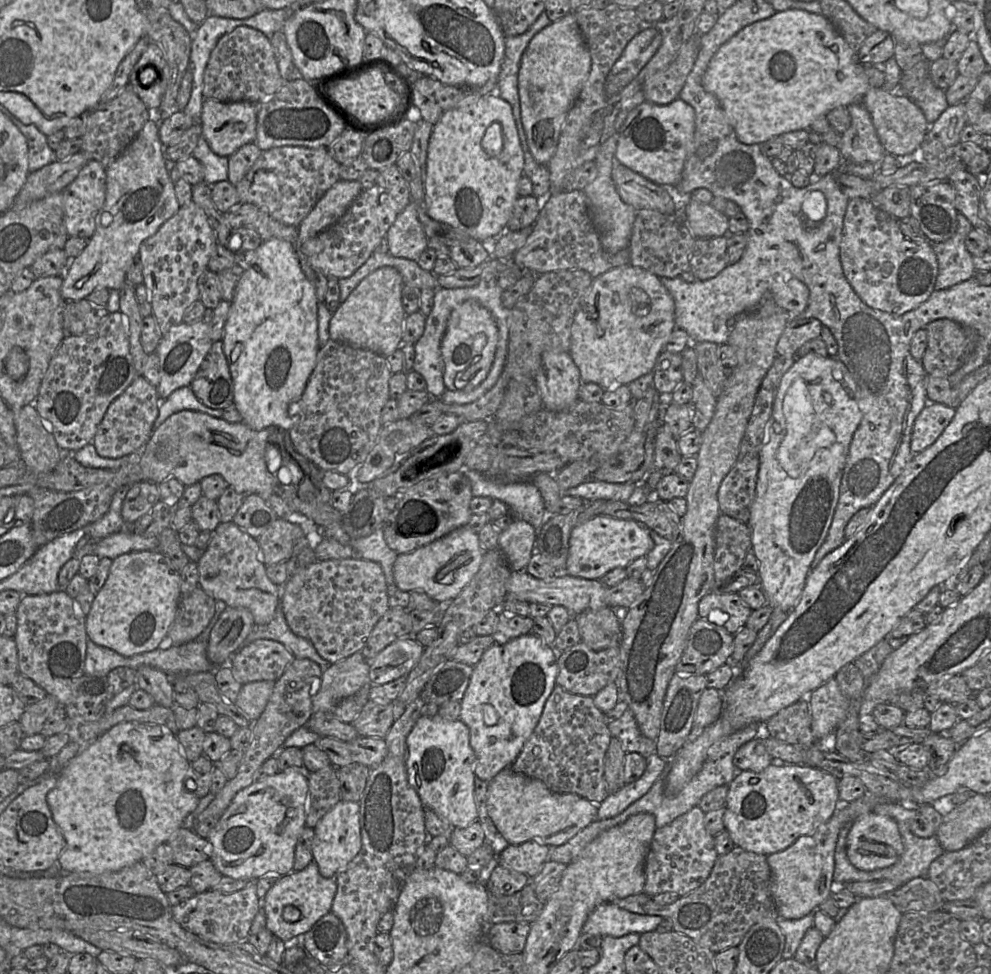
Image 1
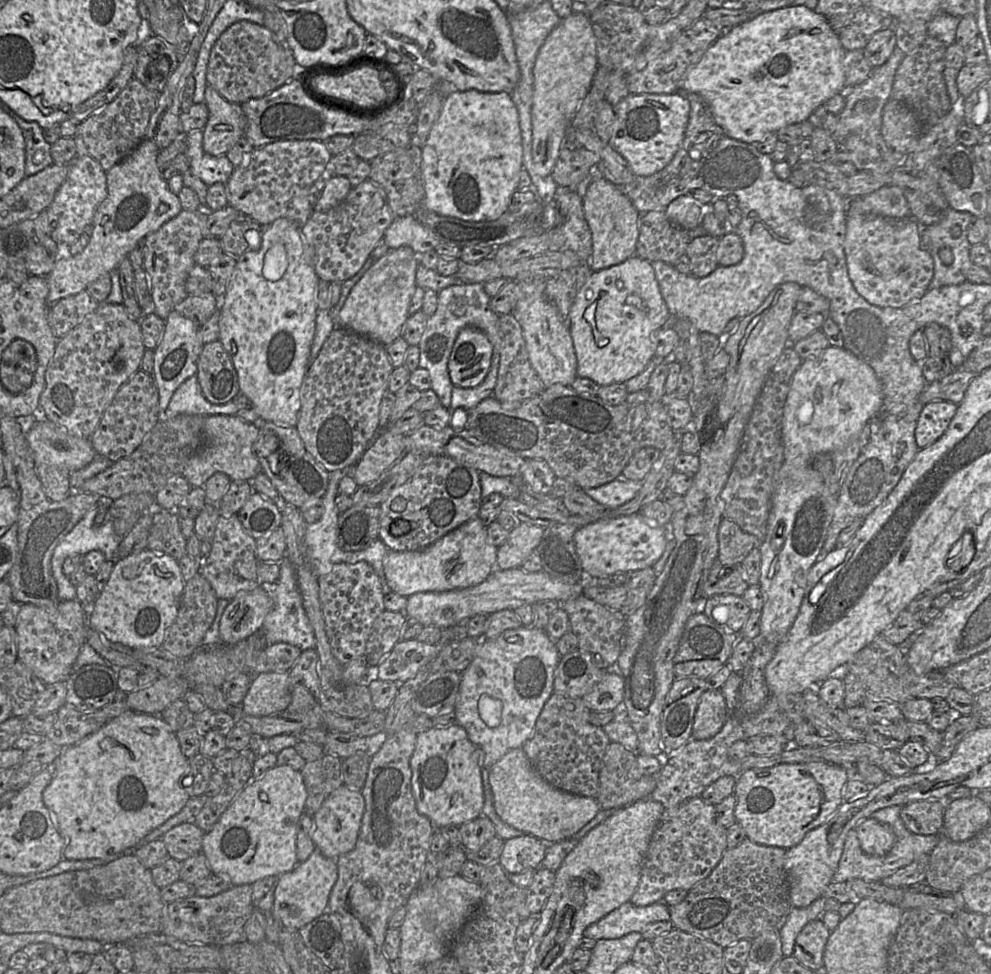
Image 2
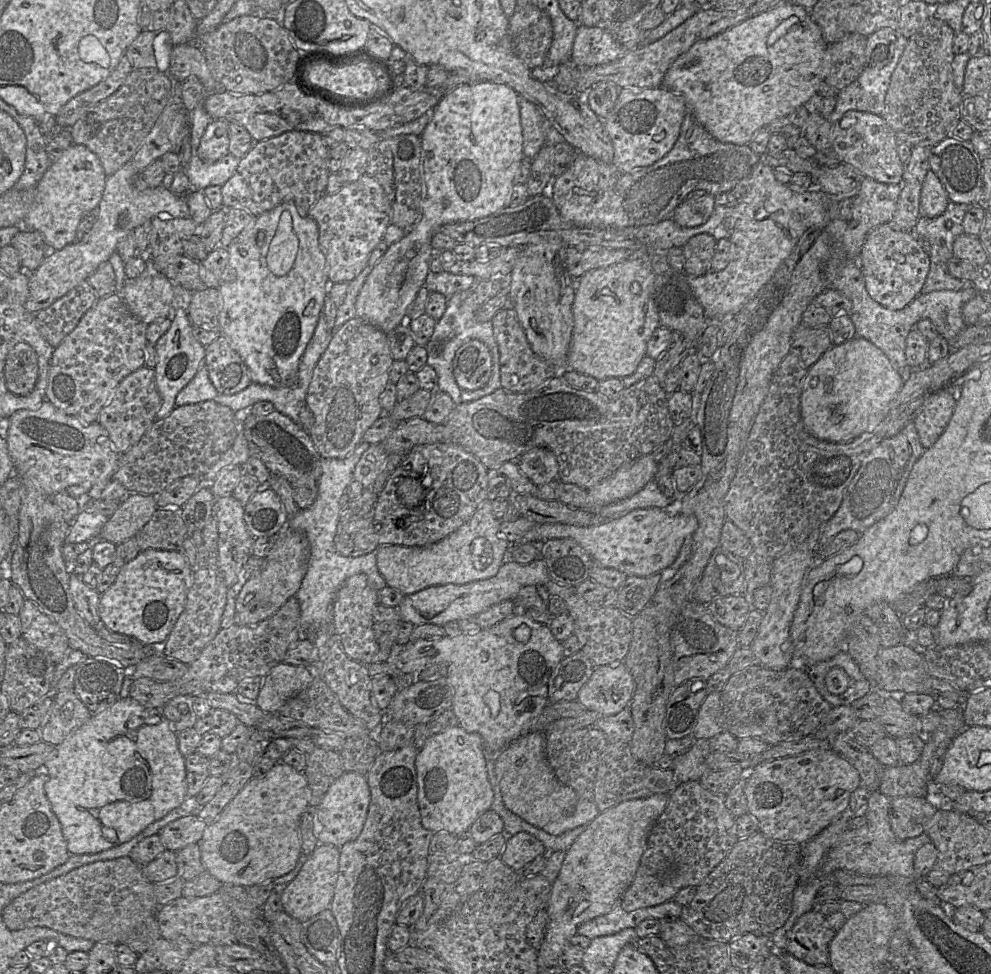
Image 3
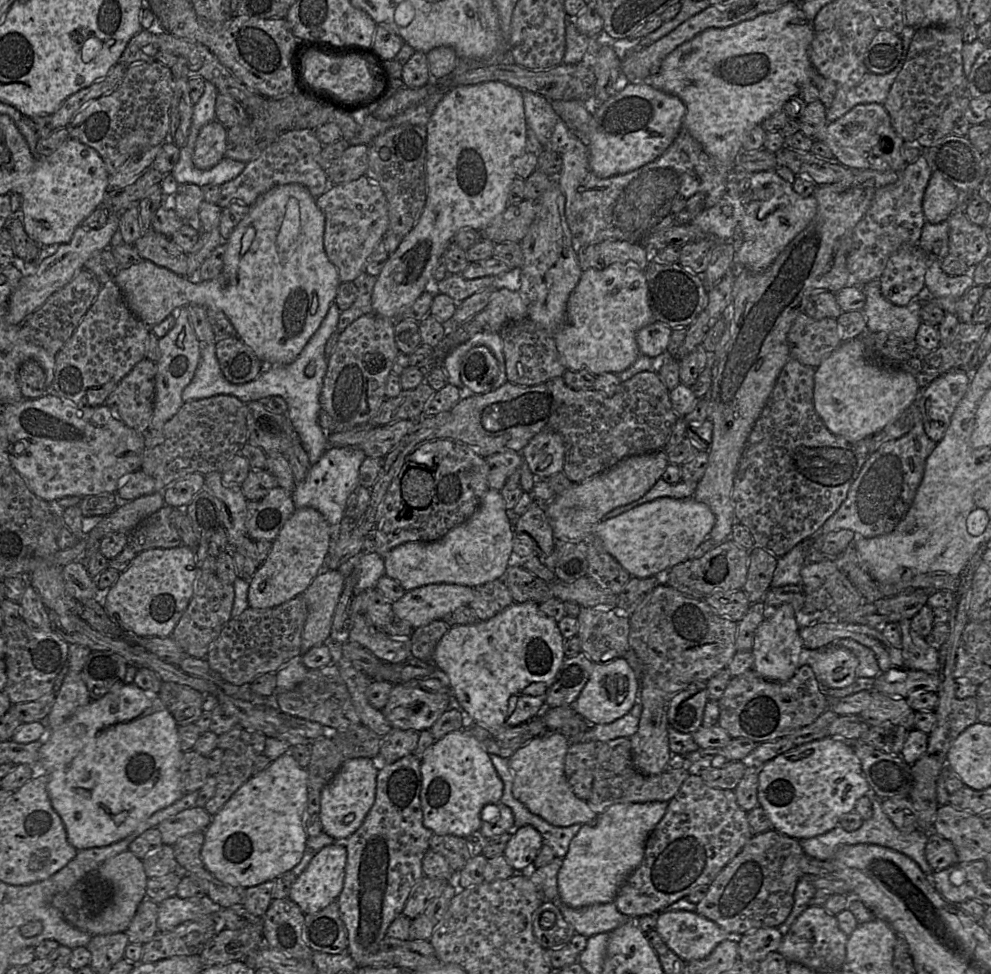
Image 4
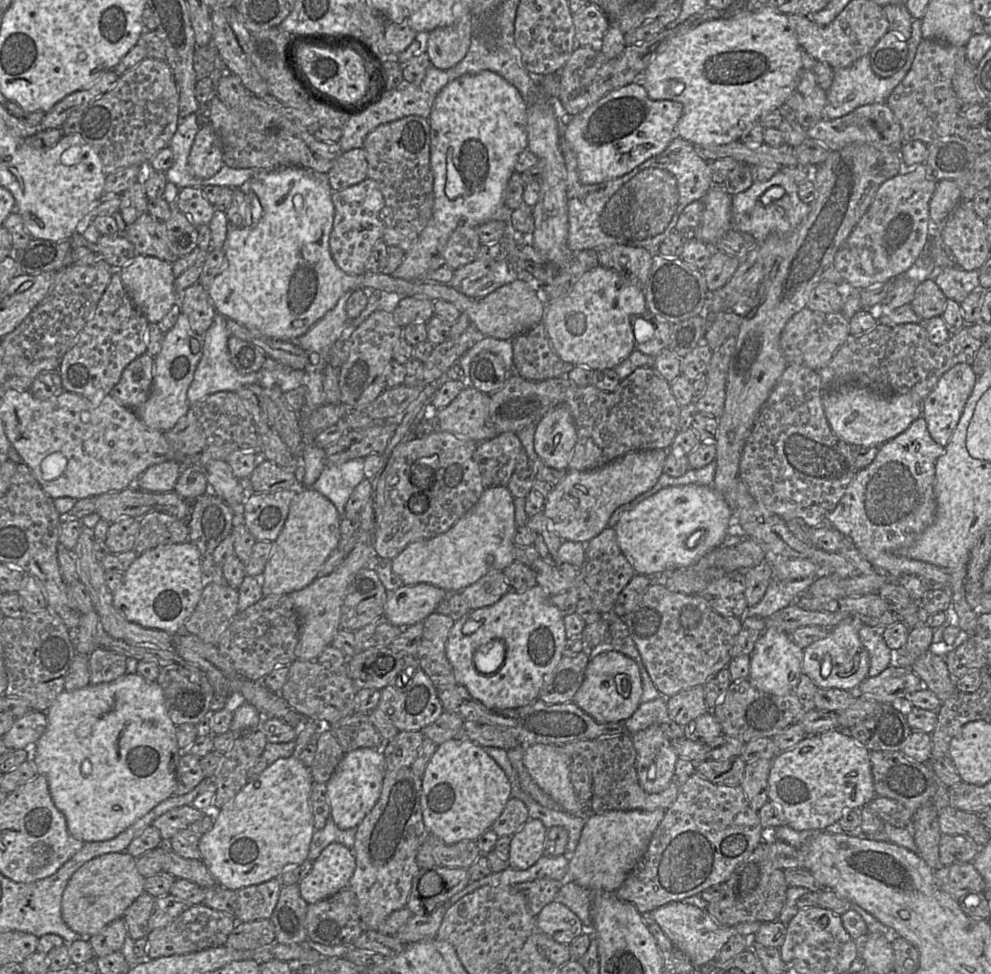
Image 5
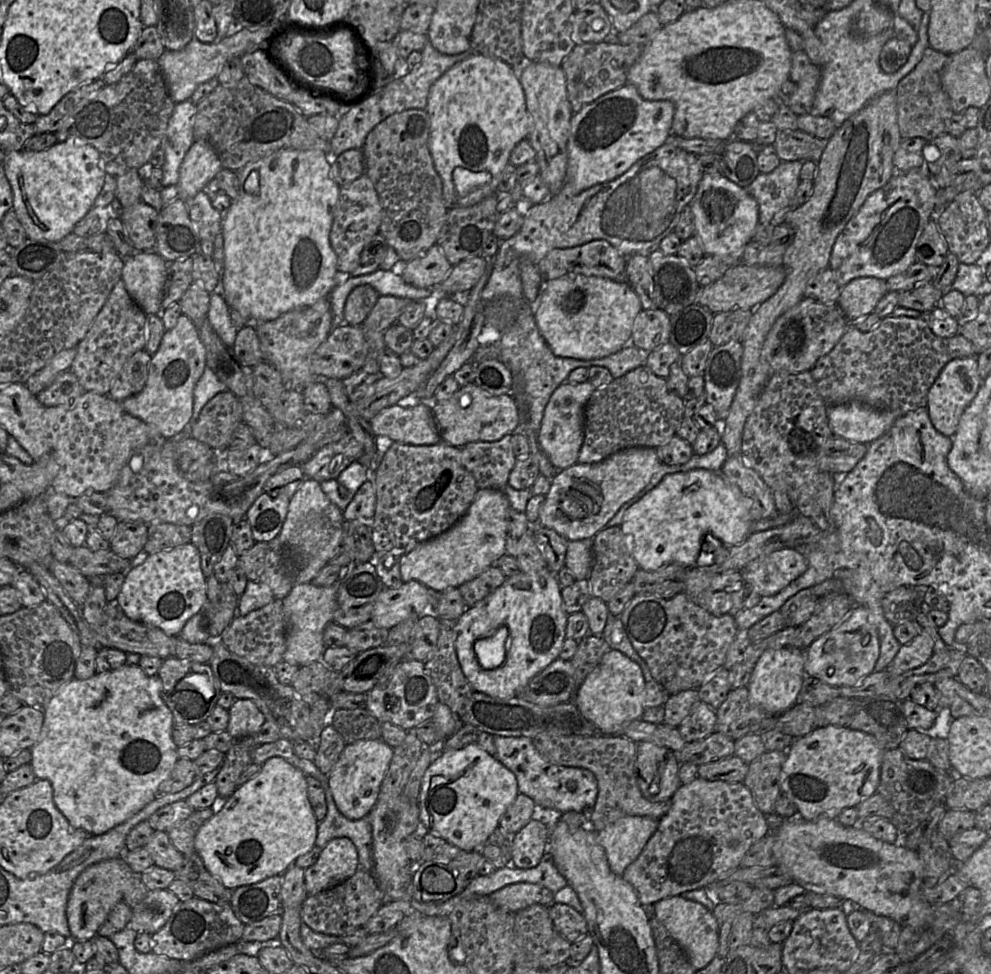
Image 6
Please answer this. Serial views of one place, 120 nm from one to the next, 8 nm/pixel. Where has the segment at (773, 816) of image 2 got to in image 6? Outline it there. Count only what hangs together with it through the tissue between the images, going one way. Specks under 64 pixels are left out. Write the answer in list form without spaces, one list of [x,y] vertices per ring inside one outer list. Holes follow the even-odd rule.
[[[834,725],[817,727],[809,734],[794,739],[787,750],[787,759],[780,773],[781,793],[795,804],[798,816],[805,821],[822,817],[837,819],[845,808],[857,807],[877,792],[884,751],[877,739],[865,732]]]

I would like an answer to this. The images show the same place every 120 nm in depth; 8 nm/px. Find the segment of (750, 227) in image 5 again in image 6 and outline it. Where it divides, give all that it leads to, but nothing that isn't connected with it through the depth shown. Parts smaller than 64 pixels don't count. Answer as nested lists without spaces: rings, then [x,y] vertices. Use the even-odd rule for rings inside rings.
[[[781,161],[770,173],[759,173],[756,179],[744,188],[758,203],[758,224],[776,223],[779,216],[790,210],[795,197],[796,189],[800,183],[800,170],[805,161]]]

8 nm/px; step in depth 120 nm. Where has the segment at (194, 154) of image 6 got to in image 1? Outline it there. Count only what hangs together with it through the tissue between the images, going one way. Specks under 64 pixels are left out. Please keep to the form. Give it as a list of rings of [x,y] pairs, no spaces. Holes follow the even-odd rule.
[[[212,98],[203,100],[199,122],[202,136],[210,149],[218,156],[229,157],[241,146],[256,138],[257,104],[249,101],[222,102]]]

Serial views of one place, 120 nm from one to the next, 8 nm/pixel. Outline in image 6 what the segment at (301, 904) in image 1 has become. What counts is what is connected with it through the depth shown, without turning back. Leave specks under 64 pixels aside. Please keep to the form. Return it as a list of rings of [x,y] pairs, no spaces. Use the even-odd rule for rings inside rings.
[[[347,837],[330,840],[321,851],[316,863],[305,870],[308,895],[316,895],[334,887],[359,869],[358,850]]]

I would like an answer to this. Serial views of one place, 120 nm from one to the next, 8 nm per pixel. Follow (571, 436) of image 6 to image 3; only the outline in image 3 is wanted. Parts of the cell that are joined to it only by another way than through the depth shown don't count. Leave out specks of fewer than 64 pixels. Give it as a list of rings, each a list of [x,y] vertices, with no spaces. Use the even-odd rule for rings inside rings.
[[[542,447],[525,452],[515,461],[519,470],[535,485],[542,486],[558,478],[559,465],[555,454]]]

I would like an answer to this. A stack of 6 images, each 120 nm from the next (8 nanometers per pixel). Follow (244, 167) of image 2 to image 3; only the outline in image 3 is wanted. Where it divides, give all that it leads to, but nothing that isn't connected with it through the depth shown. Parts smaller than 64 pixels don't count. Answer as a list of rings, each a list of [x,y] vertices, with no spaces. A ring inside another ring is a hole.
[[[288,131],[267,140],[255,142],[253,148],[240,160],[234,175],[222,187],[223,207],[243,208],[254,216],[285,203],[293,203],[300,216],[308,216],[309,210],[323,196],[330,171],[328,168],[329,148],[319,133],[309,131]]]

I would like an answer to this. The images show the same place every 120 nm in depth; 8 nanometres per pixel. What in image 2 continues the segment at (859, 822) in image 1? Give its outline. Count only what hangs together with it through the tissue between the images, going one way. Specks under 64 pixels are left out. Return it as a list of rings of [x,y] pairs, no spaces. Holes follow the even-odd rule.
[[[871,817],[861,821],[855,830],[861,849],[868,855],[886,855],[895,843],[895,835],[889,826]]]

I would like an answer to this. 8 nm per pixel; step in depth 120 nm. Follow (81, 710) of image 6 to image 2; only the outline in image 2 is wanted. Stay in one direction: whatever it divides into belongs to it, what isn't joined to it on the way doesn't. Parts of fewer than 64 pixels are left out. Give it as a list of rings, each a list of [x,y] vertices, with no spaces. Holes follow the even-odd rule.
[[[124,711],[79,743],[64,748],[54,762],[55,773],[43,791],[43,801],[57,830],[65,839],[63,858],[105,858],[136,846],[146,835],[179,813],[191,798],[183,780],[189,759],[182,753],[177,735],[160,715]]]

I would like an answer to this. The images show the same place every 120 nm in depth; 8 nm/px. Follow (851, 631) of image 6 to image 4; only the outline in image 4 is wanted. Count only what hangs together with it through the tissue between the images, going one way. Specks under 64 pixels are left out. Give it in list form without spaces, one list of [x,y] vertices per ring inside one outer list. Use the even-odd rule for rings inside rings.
[[[827,646],[820,650],[805,652],[804,661],[811,667],[822,687],[845,688],[857,678],[858,659],[844,647]]]

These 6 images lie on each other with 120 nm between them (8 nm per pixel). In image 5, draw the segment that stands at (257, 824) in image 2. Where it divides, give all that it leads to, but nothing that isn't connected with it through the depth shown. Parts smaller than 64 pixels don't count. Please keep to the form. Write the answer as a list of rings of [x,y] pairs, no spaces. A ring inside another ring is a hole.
[[[303,718],[295,728],[296,739],[291,757],[279,758],[268,765],[255,779],[249,782],[224,806],[212,827],[199,840],[201,859],[209,872],[221,886],[239,890],[278,877],[291,866],[304,862],[309,853],[314,832],[314,817],[311,808],[311,786],[313,783],[310,767],[306,767],[299,755],[311,739],[317,741],[317,722]]]

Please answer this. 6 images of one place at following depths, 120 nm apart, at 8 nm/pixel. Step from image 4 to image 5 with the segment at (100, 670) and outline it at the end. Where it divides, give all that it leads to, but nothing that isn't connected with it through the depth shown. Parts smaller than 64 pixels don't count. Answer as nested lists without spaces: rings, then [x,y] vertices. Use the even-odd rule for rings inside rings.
[[[97,648],[89,654],[88,667],[90,680],[89,684],[100,684],[111,682],[126,673],[127,657],[106,650]]]

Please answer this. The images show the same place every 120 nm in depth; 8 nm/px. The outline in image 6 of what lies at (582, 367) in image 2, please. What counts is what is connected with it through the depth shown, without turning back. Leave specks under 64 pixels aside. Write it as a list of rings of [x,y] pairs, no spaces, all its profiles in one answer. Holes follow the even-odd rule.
[[[568,274],[543,280],[539,293],[535,323],[552,353],[559,357],[592,360],[618,352],[631,342],[634,319],[643,309],[627,282],[596,276]]]

